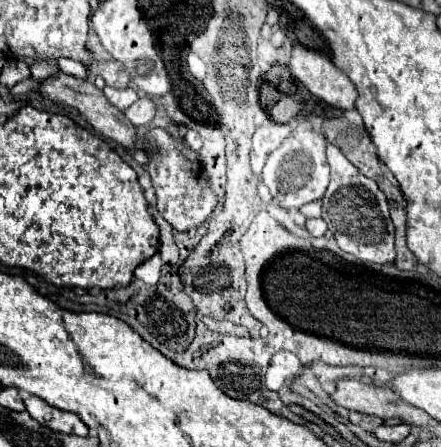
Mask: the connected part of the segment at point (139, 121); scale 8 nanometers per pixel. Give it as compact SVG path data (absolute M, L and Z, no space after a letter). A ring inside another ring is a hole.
M140 97L136 103L132 103L128 109L124 109L124 115L132 121L132 125L148 125L156 115L156 105L150 97Z

